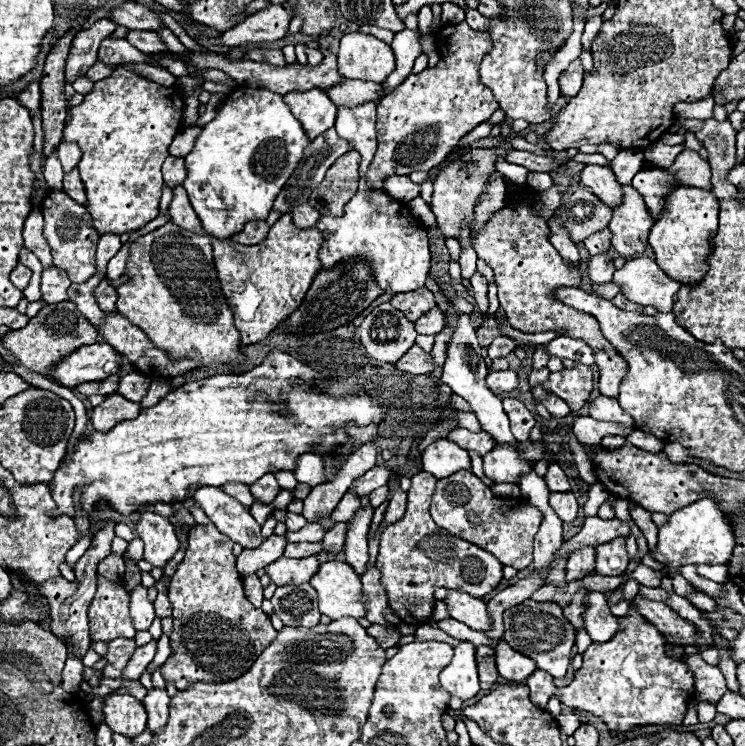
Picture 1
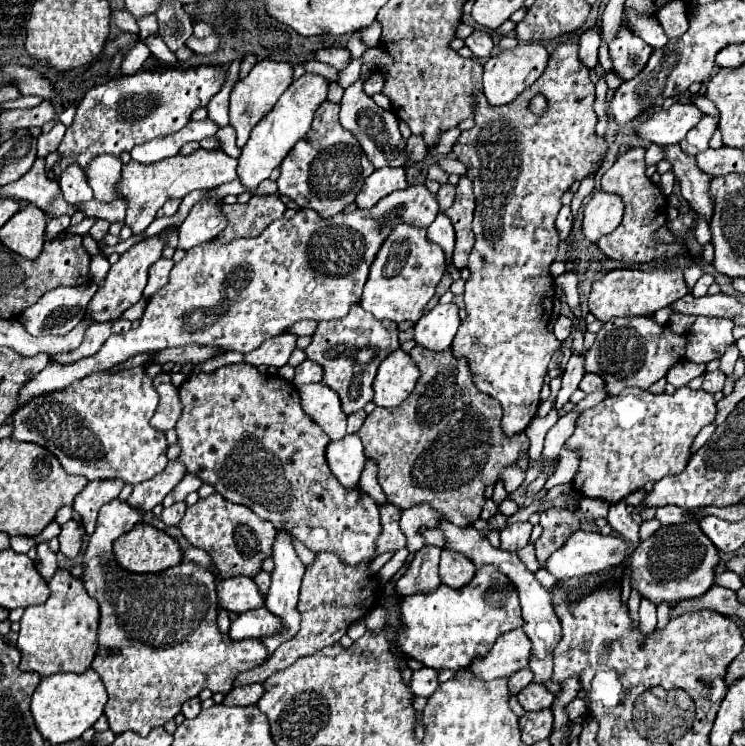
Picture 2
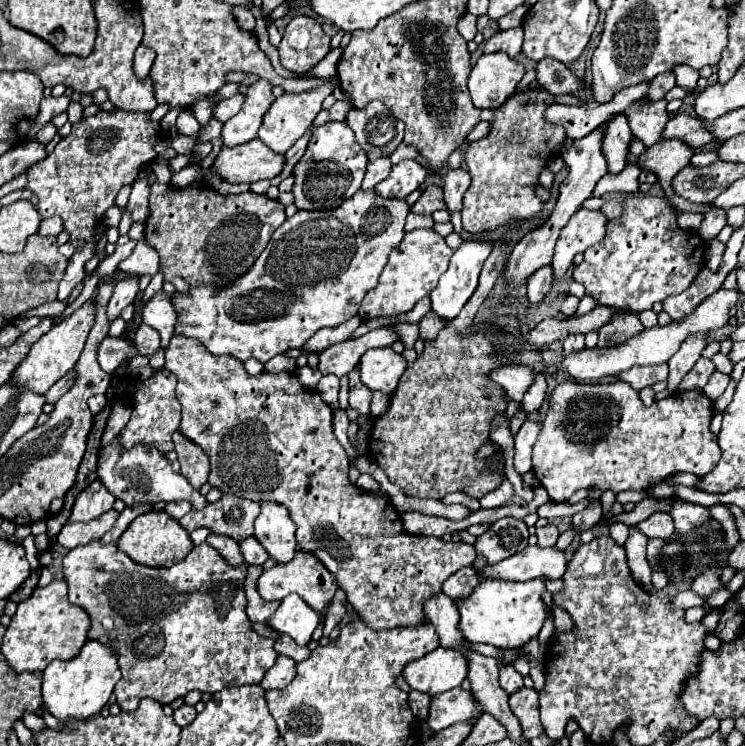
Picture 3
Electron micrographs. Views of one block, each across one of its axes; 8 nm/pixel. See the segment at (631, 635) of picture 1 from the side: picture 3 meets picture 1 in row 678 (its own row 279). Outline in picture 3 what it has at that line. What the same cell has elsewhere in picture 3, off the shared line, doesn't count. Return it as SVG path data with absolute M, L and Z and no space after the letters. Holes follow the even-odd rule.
M632 194L624 200L624 214L606 224L604 240L584 252L584 262L574 268L572 278L582 282L586 294L598 304L642 312L650 310L654 302L684 292L702 266L700 238L686 238L686 232L676 224L676 212L670 202L648 194ZM540 268L540 270L536 270L528 278L526 286L528 286L528 292L526 292L528 302L530 304L540 304L546 298L546 294L550 292L550 286L552 286L552 268Z

